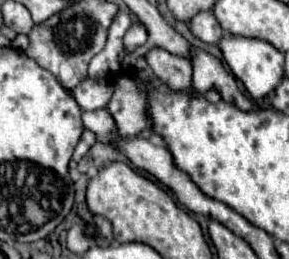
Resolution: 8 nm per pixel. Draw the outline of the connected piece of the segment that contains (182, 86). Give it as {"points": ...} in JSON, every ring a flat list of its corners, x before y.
{"points":[[151,49,147,55,145,55,153,75,157,79,161,79,171,91,179,93,179,91,189,91,191,89,191,61,187,57,179,57,179,55,173,55,165,49]]}

